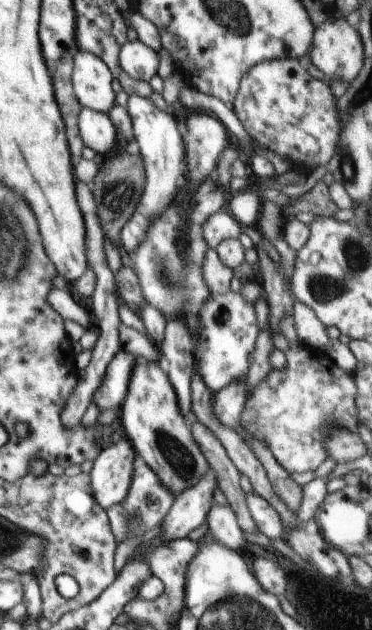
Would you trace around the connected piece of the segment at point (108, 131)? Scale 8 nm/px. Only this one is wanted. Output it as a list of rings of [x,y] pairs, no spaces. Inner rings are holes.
[[[82,106],[78,113],[78,131],[84,146],[94,150],[99,160],[112,155],[119,148],[118,132],[106,113]]]

